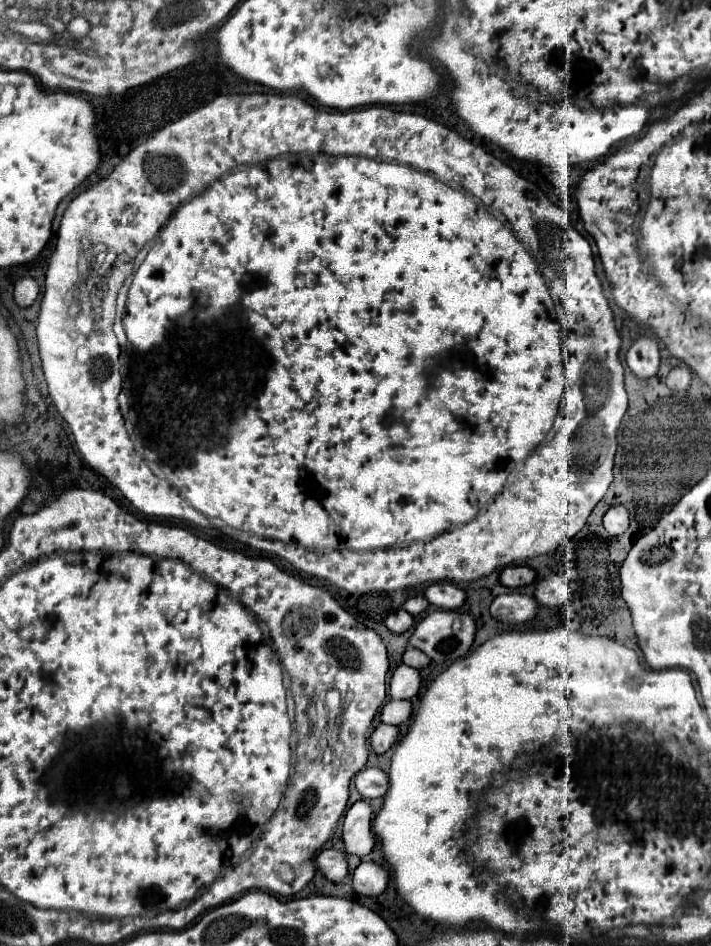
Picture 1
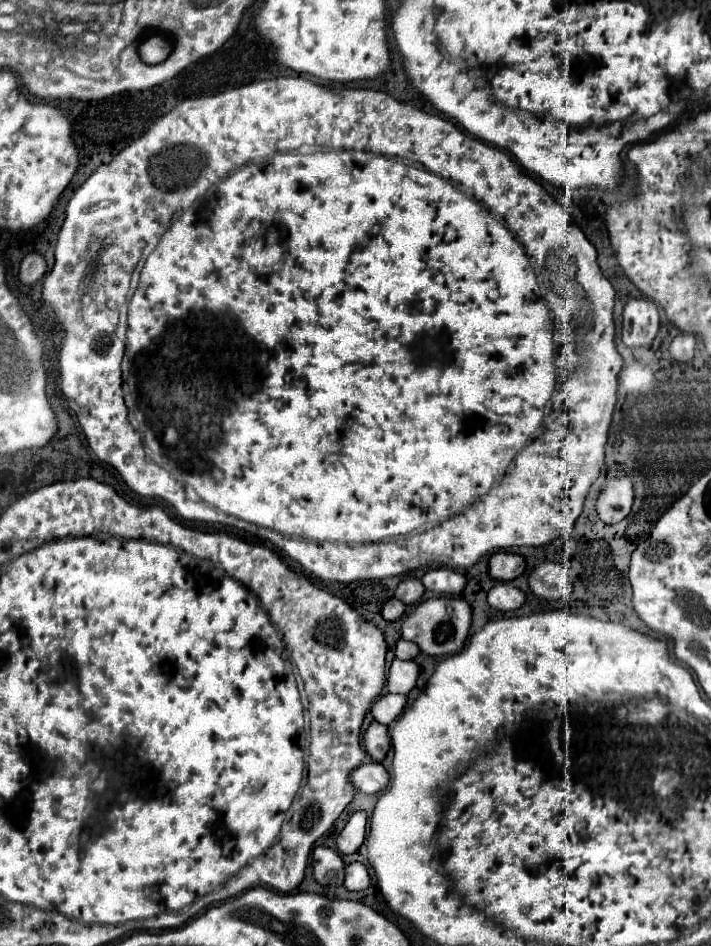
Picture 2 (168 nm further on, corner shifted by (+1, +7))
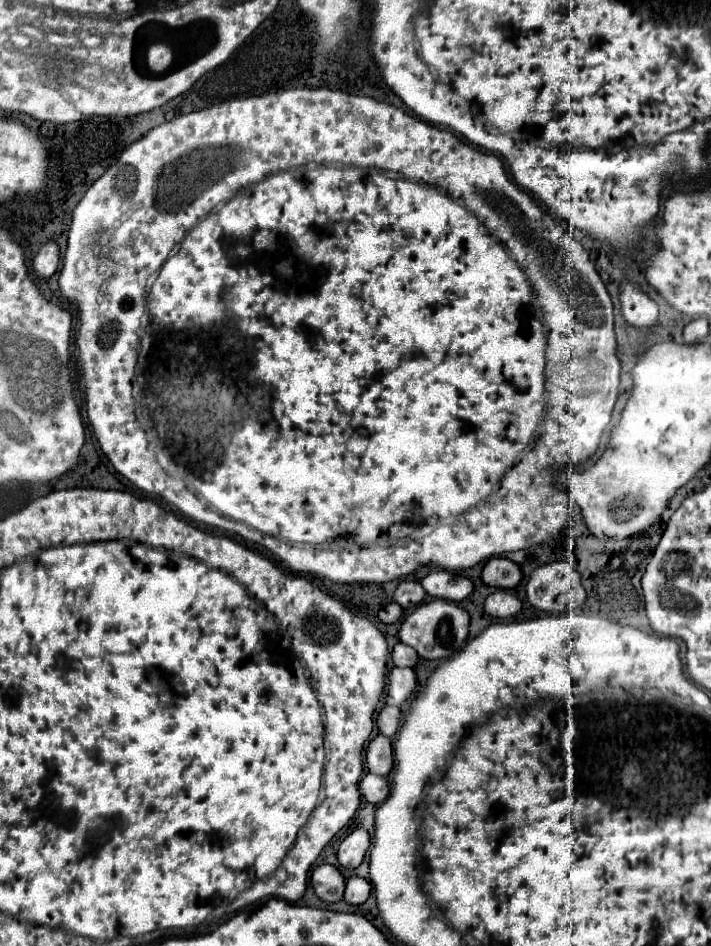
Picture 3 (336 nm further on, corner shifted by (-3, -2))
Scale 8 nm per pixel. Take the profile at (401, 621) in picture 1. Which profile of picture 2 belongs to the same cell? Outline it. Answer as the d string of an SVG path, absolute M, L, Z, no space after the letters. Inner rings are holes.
M390 598L390 600L382 606L382 616L384 616L384 620L394 622L394 620L398 620L398 618L404 614L404 610L406 610L406 606L404 606L398 598Z

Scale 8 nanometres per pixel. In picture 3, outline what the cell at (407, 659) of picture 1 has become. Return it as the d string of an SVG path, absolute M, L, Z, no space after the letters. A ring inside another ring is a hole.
M398 643L392 651L392 661L394 661L396 667L414 667L418 663L418 655L412 647Z

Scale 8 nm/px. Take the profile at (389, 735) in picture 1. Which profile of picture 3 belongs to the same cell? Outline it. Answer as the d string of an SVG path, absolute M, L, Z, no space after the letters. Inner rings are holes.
M378 733L368 749L366 749L366 765L368 765L368 771L374 773L374 775L382 775L386 777L394 765L394 757L392 757L392 743L386 735Z

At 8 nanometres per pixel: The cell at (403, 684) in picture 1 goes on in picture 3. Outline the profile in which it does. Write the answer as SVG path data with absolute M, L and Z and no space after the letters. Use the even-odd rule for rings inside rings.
M394 667L388 677L390 677L390 683L388 683L388 691L386 691L386 705L400 707L414 693L416 675L412 669Z

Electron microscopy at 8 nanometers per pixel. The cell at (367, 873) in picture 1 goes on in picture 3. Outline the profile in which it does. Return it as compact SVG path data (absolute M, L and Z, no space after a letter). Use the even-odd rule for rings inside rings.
M350 877L346 881L346 891L344 891L344 901L348 901L350 905L362 905L368 895L372 891L372 885L368 883L368 879L362 877Z

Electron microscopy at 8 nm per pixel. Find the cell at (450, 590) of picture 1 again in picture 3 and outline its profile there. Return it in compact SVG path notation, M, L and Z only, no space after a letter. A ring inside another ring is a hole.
M432 571L422 579L428 595L446 601L462 601L472 593L472 581L450 571Z

